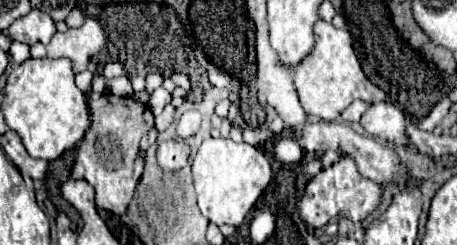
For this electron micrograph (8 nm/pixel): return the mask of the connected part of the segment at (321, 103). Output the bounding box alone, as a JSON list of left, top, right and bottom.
[294,20,386,122]

